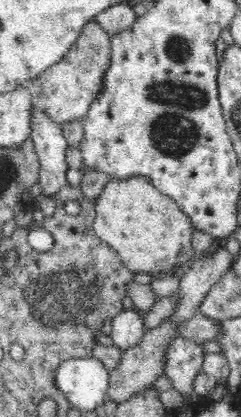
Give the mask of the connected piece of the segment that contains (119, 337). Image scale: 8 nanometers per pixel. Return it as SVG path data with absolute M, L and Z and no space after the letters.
M123 308L122 312L112 317L111 325L112 342L122 353L138 345L144 335L141 311L137 309L132 311Z

